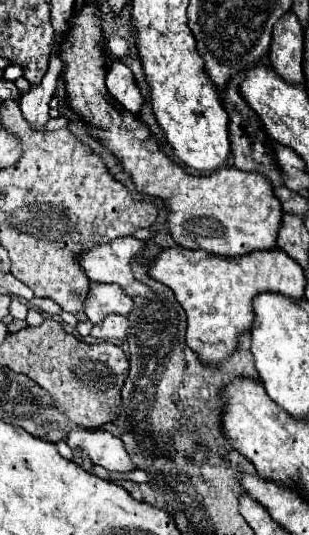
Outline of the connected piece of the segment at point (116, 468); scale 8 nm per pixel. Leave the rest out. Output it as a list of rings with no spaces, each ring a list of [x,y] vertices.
[[[71,430],[67,434],[67,444],[71,448],[81,446],[93,464],[103,466],[109,472],[131,472],[133,460],[125,452],[125,444],[117,436],[105,430]]]

